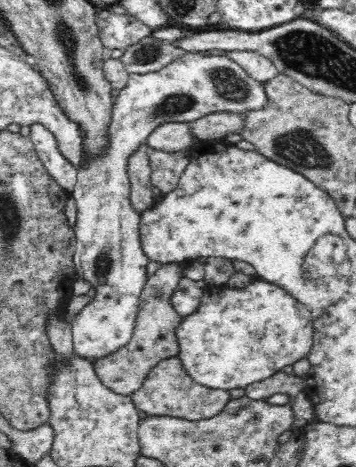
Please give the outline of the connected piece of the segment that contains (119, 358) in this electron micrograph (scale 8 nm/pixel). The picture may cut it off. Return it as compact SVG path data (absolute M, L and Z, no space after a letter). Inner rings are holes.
M181 263L160 264L158 270L148 277L142 291L134 335L120 351L102 357L93 364L98 379L114 393L127 395L134 393L143 382L146 374L159 361L178 353L175 329L181 322L181 315L171 306L170 296L183 278Z

